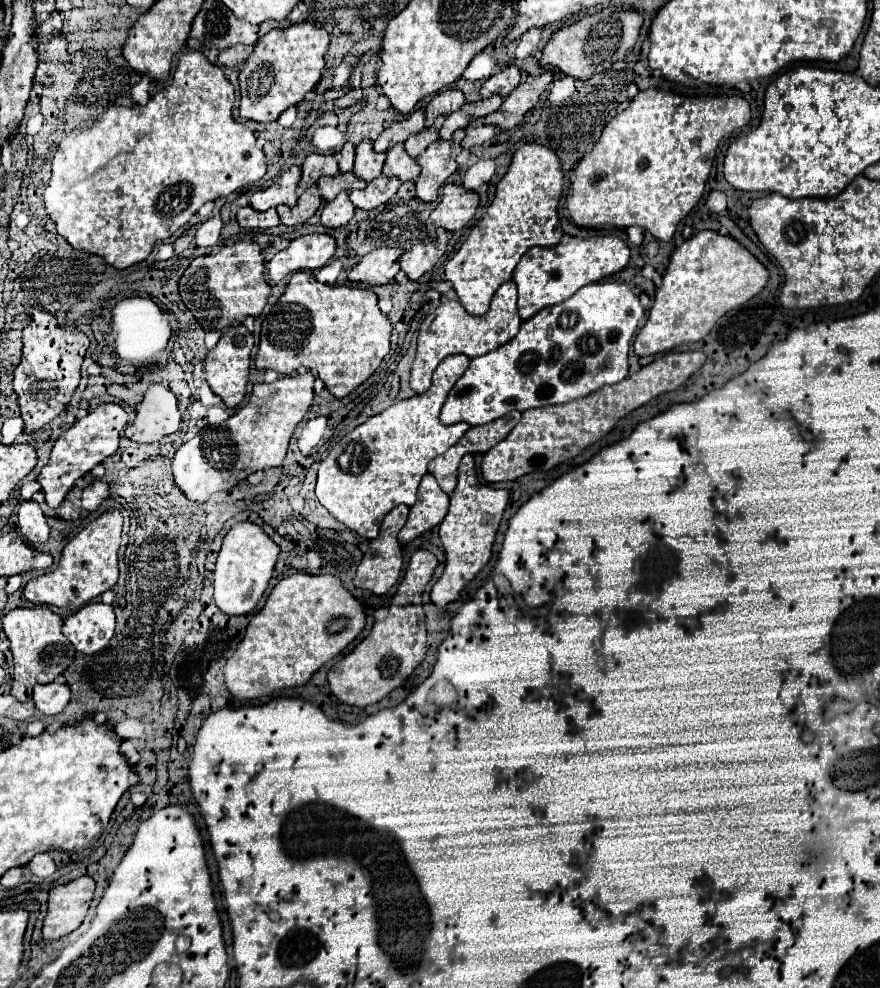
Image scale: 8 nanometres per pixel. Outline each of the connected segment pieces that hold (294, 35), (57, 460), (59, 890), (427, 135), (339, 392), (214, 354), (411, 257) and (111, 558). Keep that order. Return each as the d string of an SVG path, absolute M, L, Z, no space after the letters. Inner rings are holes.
M308 21L294 23L286 29L270 29L258 39L254 53L240 69L240 117L272 123L282 111L298 105L316 87L324 69L324 53L328 51L330 33Z
M102 403L94 411L90 411L86 417L78 419L70 429L66 429L56 439L50 453L50 461L42 467L42 473L38 477L42 491L46 495L46 503L50 507L58 507L80 477L84 477L94 465L102 463L106 457L116 453L120 433L126 427L126 423L128 423L128 415L120 405Z
M82 875L66 885L52 887L48 897L48 913L42 927L44 939L52 941L72 933L84 921L92 895L94 879L90 875Z
M436 117L436 121L434 121L432 127L426 127L426 129L422 129L420 133L408 137L406 143L404 143L404 149L408 151L408 155L416 159L416 157L418 157L418 155L420 155L432 141L436 141L442 123L444 123L444 117Z
M296 271L276 303L274 311L262 321L262 335L254 359L256 369L274 369L282 375L296 371L300 365L314 371L334 397L346 397L360 383L364 383L380 365L390 349L392 325L376 305L376 293L370 287L324 285L316 281L312 271Z
M240 323L240 325L230 325L218 345L208 351L206 361L204 361L204 371L206 371L206 381L210 385L210 389L222 397L222 401L226 403L226 407L236 407L244 395L246 395L246 383L248 383L248 369L250 369L250 353L254 347L254 339L252 333Z
M436 241L418 243L400 257L400 265L402 265L402 271L408 275L408 279L418 281L424 273L428 273L438 263L442 255L444 255L444 245Z
M118 509L102 513L98 519L88 523L76 537L68 541L56 569L28 581L24 597L38 605L56 605L68 611L76 611L94 597L102 595L118 581L120 535L122 535L122 513Z

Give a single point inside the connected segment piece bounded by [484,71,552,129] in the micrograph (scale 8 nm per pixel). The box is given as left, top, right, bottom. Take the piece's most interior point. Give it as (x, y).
(526, 95)

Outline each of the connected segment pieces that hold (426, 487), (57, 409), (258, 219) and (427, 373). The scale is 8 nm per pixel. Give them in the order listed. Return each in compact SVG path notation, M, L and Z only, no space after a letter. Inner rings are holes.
M426 473L418 487L418 501L414 507L410 507L408 521L404 529L398 533L400 543L410 543L424 531L436 527L442 523L444 515L448 513L448 495L438 487L436 479Z
M38 305L26 307L26 313L30 315L30 321L22 329L24 349L22 349L22 361L14 369L14 393L20 397L18 405L24 419L24 431L32 433L42 425L50 423L70 403L72 393L80 383L80 365L90 341L78 329L68 329L60 325L56 315L48 313ZM34 381L50 381L50 383L34 383Z
M246 205L238 211L238 223L246 229L268 229L268 227L276 227L280 223L280 217L276 209L256 211L250 205Z
M506 281L506 283L500 285L500 289L492 297L490 309L480 317L472 317L470 313L466 313L466 309L458 301L442 303L434 311L432 323L430 323L430 319L426 319L420 327L416 359L412 363L410 387L416 393L424 393L430 387L430 379L432 379L434 369L438 367L438 363L444 357L456 355L456 353L464 353L470 359L486 355L486 353L498 349L500 345L508 343L512 337L516 337L516 333L520 329L520 323L522 323L522 319L520 319L518 309L516 309L516 283L514 281Z

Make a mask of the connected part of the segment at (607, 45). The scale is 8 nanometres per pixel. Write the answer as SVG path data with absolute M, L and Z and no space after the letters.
M602 9L600 13L586 15L572 25L560 27L548 41L542 51L540 65L548 69L560 69L562 73L576 77L576 79L590 79L594 73L610 69L616 61L626 59L632 51L634 43L638 41L640 27L644 17L640 11L634 9Z

